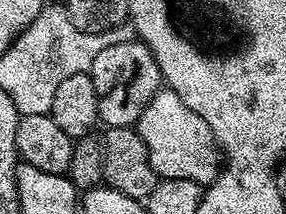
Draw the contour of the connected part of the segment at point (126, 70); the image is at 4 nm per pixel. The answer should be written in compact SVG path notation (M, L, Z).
M137 39L107 43L93 59L89 74L96 89L99 122L107 128L129 128L137 124L143 107L151 101L163 82L155 57Z

